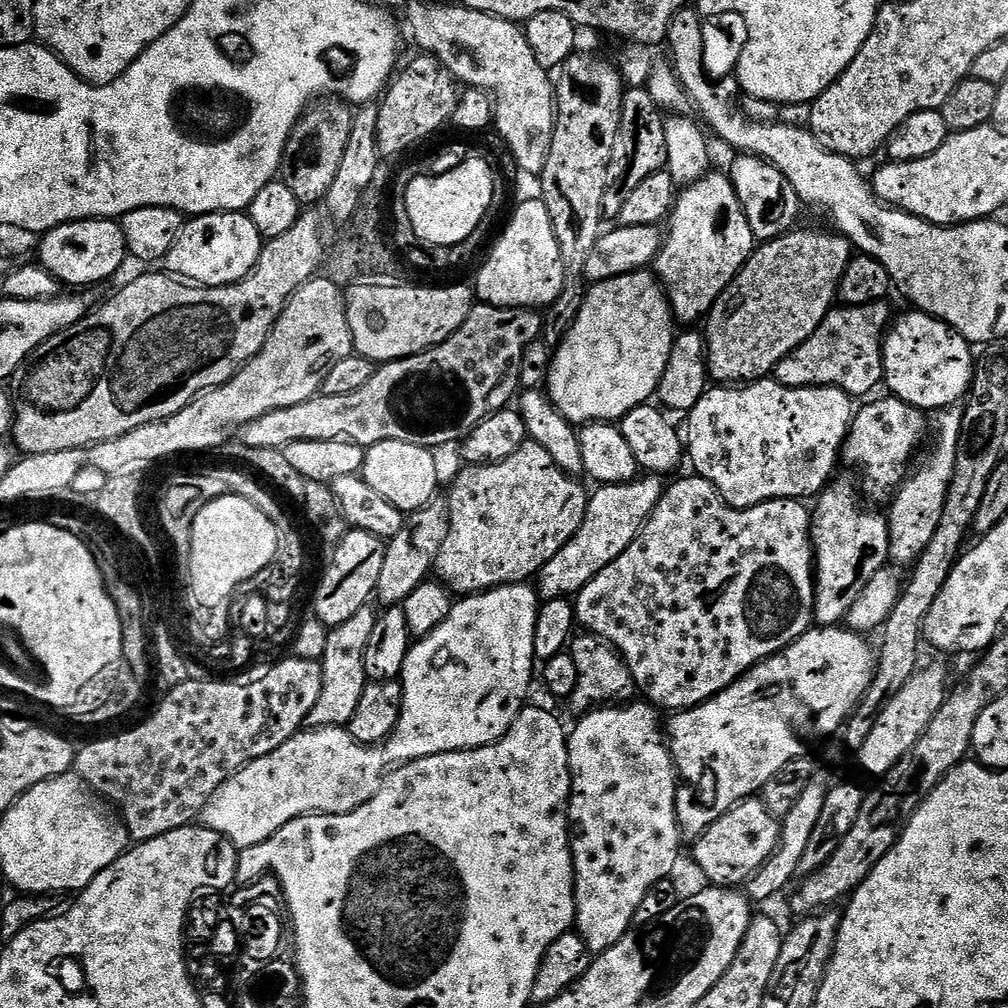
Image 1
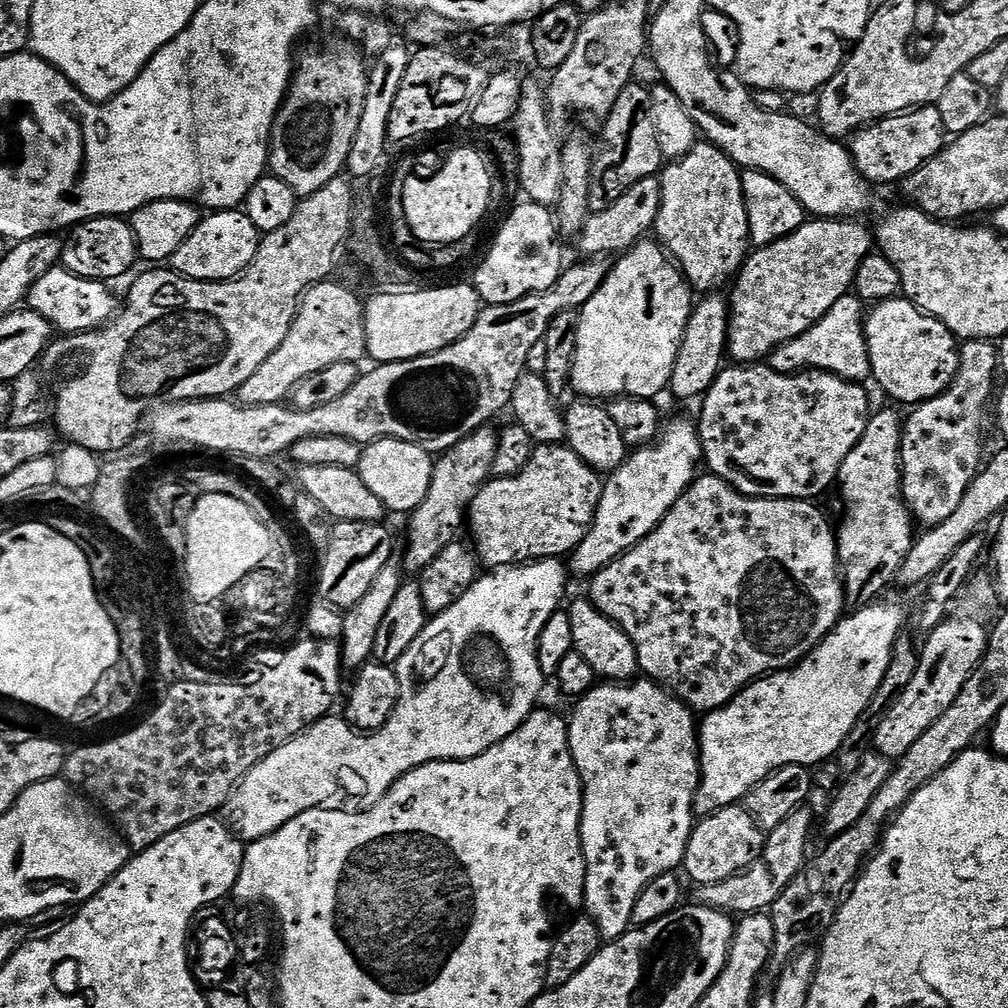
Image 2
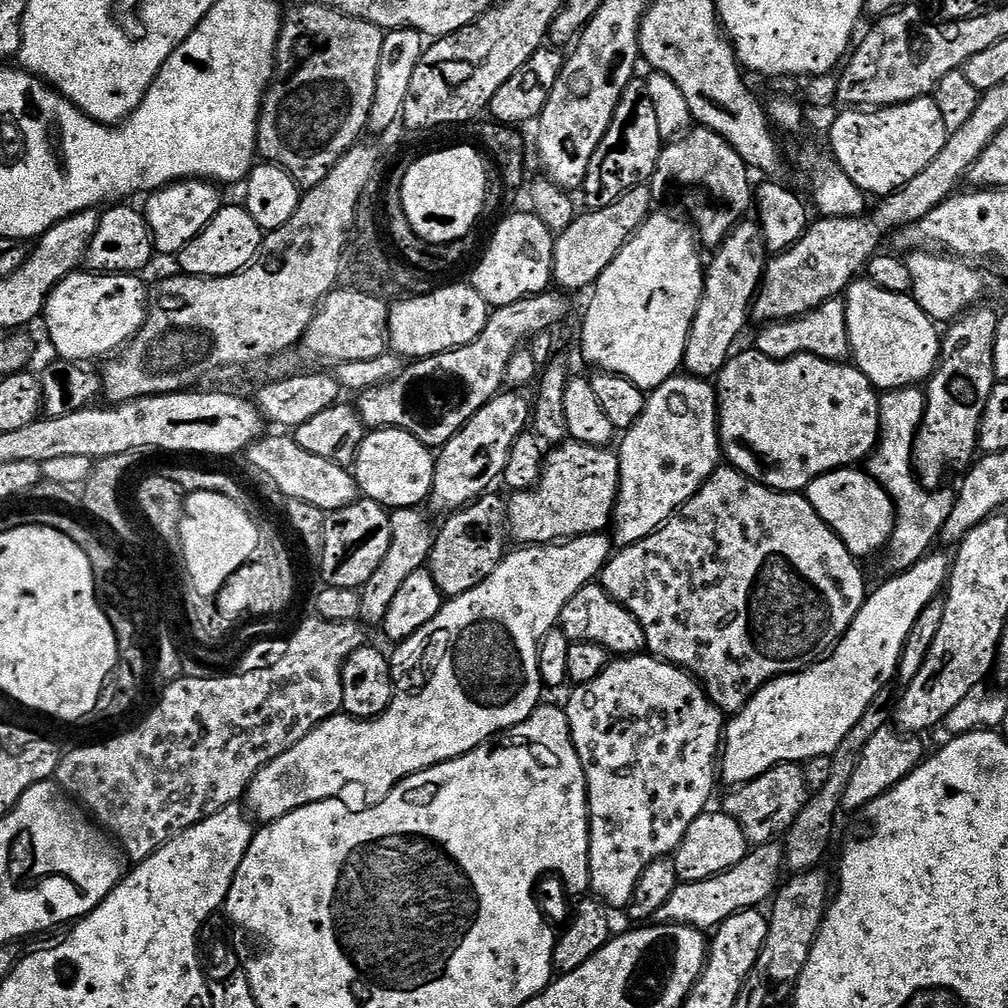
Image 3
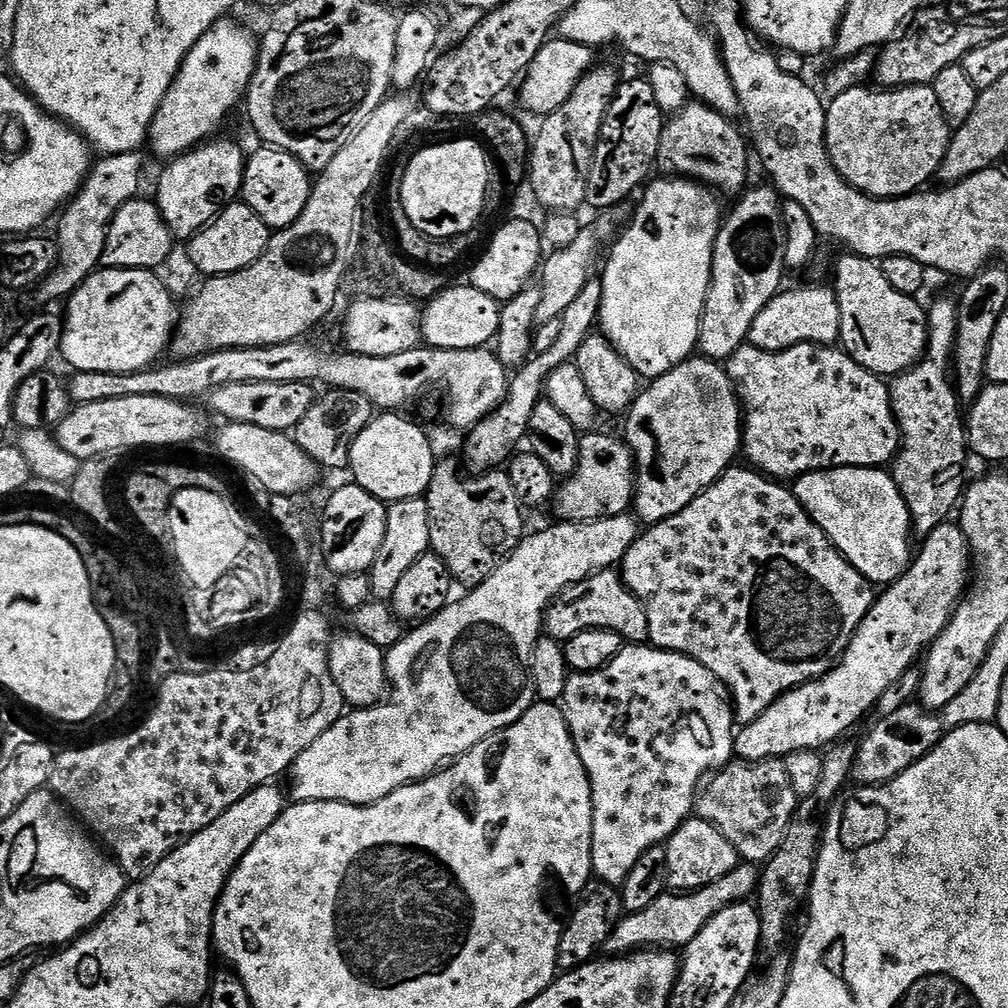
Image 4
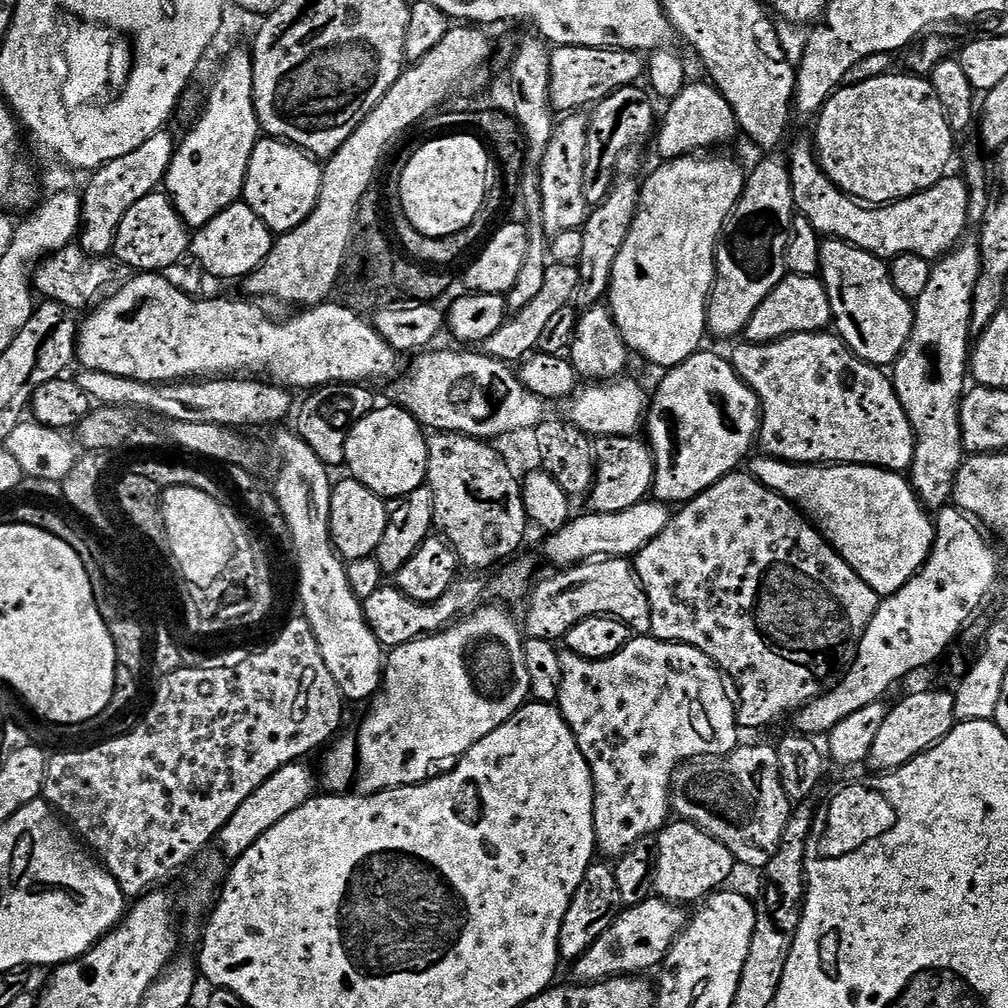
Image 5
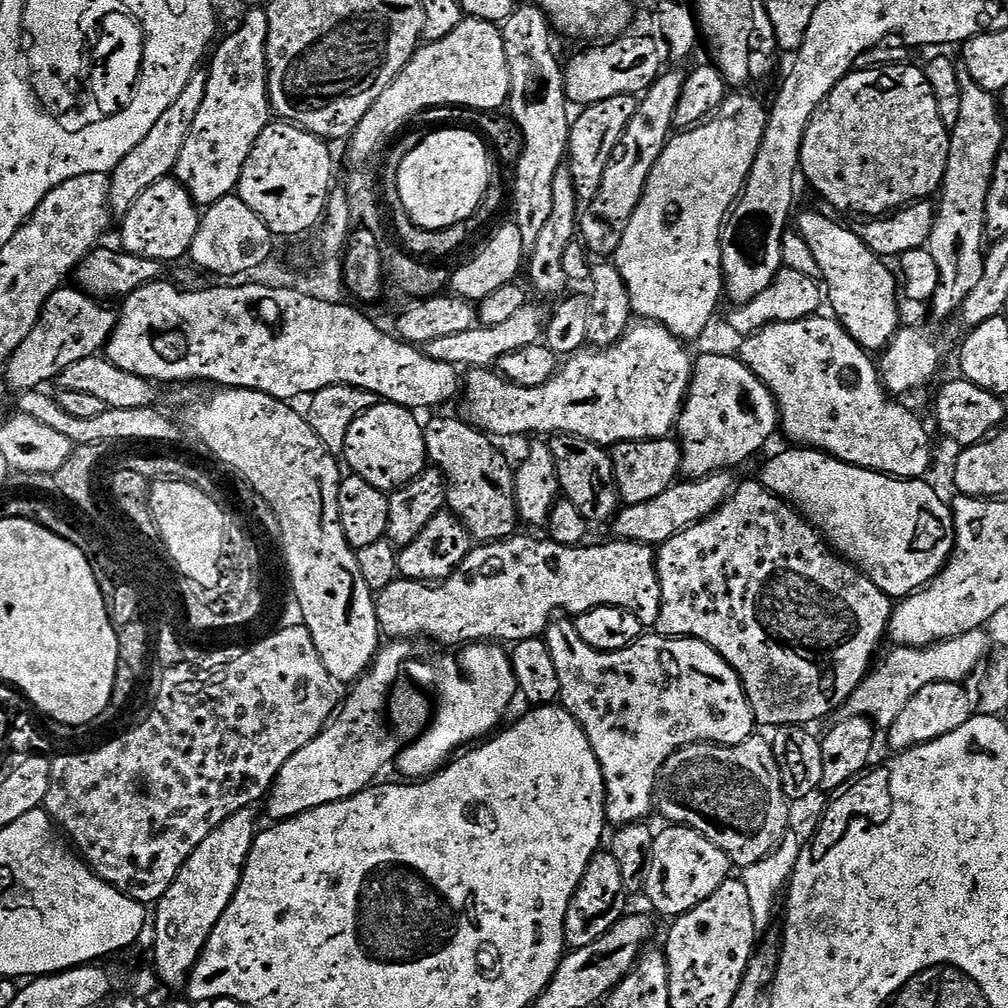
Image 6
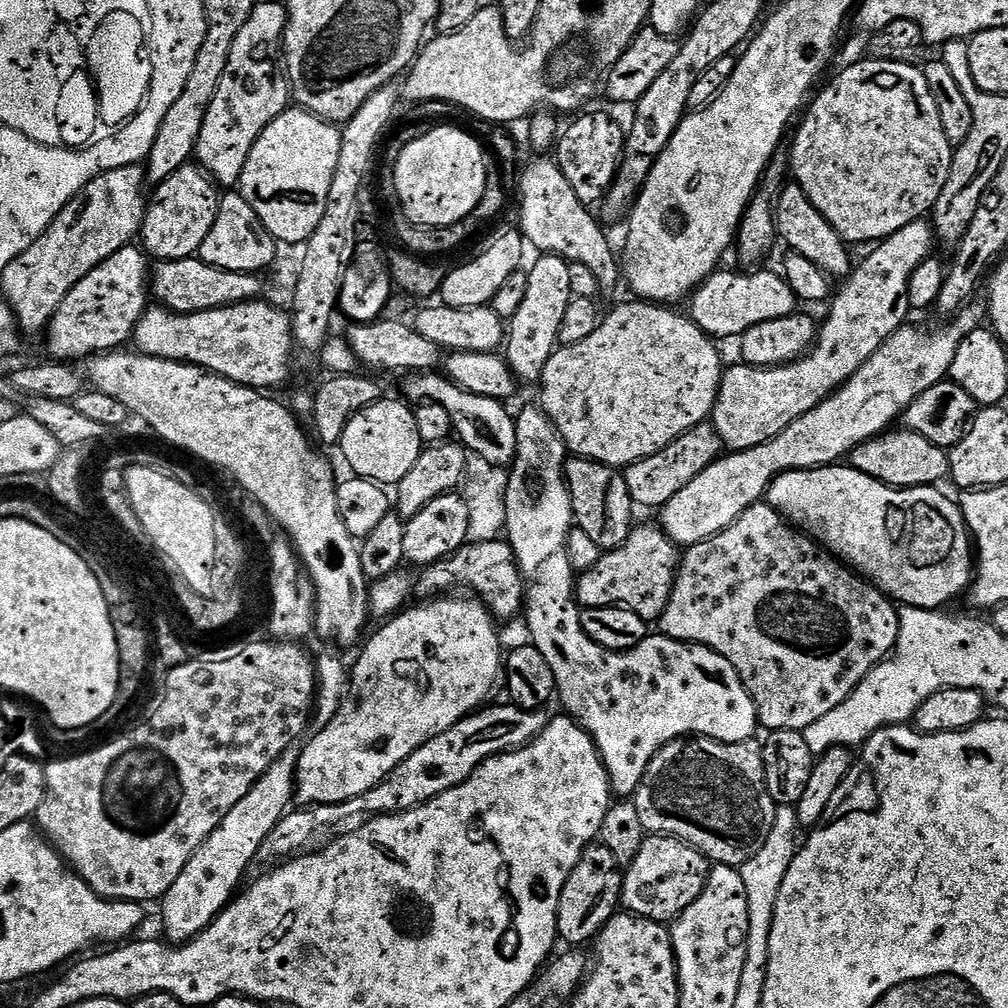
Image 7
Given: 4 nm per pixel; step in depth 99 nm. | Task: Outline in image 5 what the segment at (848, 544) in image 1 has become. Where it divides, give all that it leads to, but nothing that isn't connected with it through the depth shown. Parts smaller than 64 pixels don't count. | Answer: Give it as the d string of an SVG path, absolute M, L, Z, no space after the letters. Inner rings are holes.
M961 242L948 255L940 257L932 264L926 294L922 294L922 298L914 302L916 322L912 327L908 345L904 348L903 354L896 359L890 372L892 385L902 402L902 410L906 410L912 428L916 431L916 449L910 469L912 491L919 495L921 504L929 510L943 509L952 500L956 475L966 459L960 425L960 401L966 392L964 379L967 381L970 376L972 299L974 298L974 286L980 277L980 257L979 243Z

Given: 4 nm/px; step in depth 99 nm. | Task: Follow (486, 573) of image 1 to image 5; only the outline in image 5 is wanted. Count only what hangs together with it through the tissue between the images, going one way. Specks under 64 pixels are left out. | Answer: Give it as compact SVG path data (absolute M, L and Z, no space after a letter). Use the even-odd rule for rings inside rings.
M601 436L595 441L594 451L595 476L590 491L591 511L621 512L622 510L630 510L630 506L642 503L652 492L652 479L656 473L656 459L652 457L651 447L643 439L636 436Z

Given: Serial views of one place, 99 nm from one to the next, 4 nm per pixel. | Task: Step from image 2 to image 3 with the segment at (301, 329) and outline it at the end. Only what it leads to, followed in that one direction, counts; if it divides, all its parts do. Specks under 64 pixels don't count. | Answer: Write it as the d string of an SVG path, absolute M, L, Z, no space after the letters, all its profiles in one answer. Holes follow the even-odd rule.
M337 287L328 293L316 311L316 317L304 331L302 348L320 360L332 360L333 365L383 356L390 348L388 309L389 305L379 296L362 294L353 288Z

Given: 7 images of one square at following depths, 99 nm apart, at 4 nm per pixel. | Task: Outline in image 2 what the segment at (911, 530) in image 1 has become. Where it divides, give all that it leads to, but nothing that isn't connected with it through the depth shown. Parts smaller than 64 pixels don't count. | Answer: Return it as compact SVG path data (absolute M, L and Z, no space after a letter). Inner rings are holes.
M966 340L959 345L960 361L958 362L958 370L954 374L954 378L950 382L950 386L946 386L946 390L942 390L942 394L938 394L929 400L923 400L920 404L915 405L911 409L912 412L902 424L900 434L900 474L902 477L902 499L908 504L913 517L917 521L920 520L924 526L931 526L938 522L946 522L946 518L950 518L950 514L954 514L954 510L958 510L959 504L962 503L962 494L966 494L966 490L970 486L970 482L975 478L977 472L982 467L982 459L980 460L980 431L984 428L984 411L989 411L990 405L994 400L994 388L992 392L992 379L998 376L998 348L991 340Z

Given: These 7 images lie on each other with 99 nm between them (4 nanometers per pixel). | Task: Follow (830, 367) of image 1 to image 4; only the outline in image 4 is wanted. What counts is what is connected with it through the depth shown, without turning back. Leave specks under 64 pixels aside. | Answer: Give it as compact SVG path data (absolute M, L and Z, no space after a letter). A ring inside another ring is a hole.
M808 284L805 288L781 290L761 310L748 331L747 343L758 350L781 352L799 344L835 345L840 339L842 314L838 306L835 287L823 288L820 284Z

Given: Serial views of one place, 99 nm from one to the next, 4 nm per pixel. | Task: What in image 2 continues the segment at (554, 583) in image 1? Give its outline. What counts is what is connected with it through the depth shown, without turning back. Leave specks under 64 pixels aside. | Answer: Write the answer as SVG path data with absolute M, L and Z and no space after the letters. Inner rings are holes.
M672 420L669 422L669 424L667 421L667 423L663 425L660 435L657 436L655 440L645 444L643 448L635 449L635 451L629 455L628 459L624 461L624 464L614 469L607 479L604 480L604 493L598 502L598 510L594 514L594 522L590 526L590 530L586 534L586 538L582 538L582 542L579 544L579 546L570 553L570 561L572 560L572 564L570 563L571 575L573 577L585 576L585 578L591 578L595 576L596 573L601 572L601 570L603 570L603 568L610 562L614 562L616 559L618 559L622 553L630 551L635 544L646 539L647 536L650 535L658 525L660 525L662 518L674 506L674 502L678 502L678 498L682 498L684 491L686 491L686 489L692 484L692 481L696 479L698 475L698 469L696 469L696 460L698 464L701 456L700 429L695 423L693 423L693 421L691 424L691 422L688 420Z

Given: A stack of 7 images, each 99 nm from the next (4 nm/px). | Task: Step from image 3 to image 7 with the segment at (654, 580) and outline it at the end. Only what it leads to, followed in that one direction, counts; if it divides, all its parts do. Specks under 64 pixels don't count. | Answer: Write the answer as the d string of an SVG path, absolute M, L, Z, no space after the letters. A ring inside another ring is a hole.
M767 502L750 506L726 530L714 534L697 544L687 545L686 551L680 557L680 567L676 569L676 581L670 594L670 602L658 621L659 631L671 640L683 640L685 644L700 644L703 648L722 654L738 670L746 690L756 703L756 719L761 729L768 728L772 732L798 731L803 732L806 726L818 722L834 706L842 706L852 691L874 670L876 664L888 659L896 639L900 633L900 614L897 605L880 591L875 583L869 582L857 574L847 563L833 556L827 548L821 546L813 537L797 530L779 512L773 510Z

